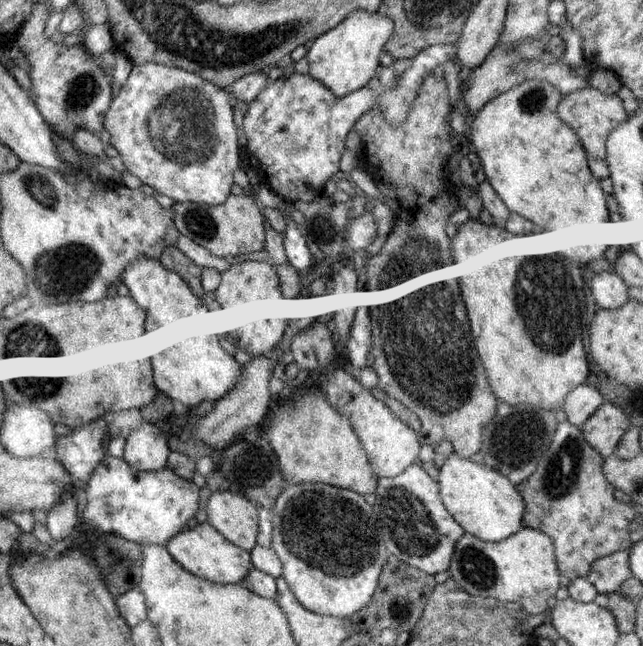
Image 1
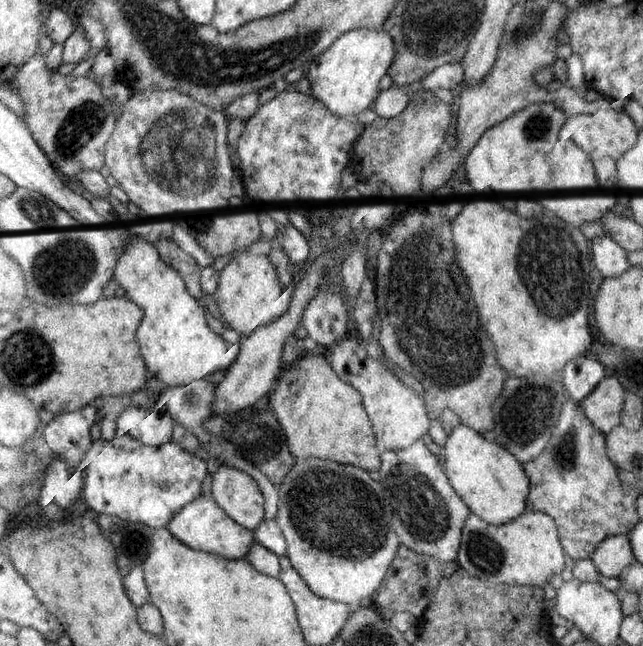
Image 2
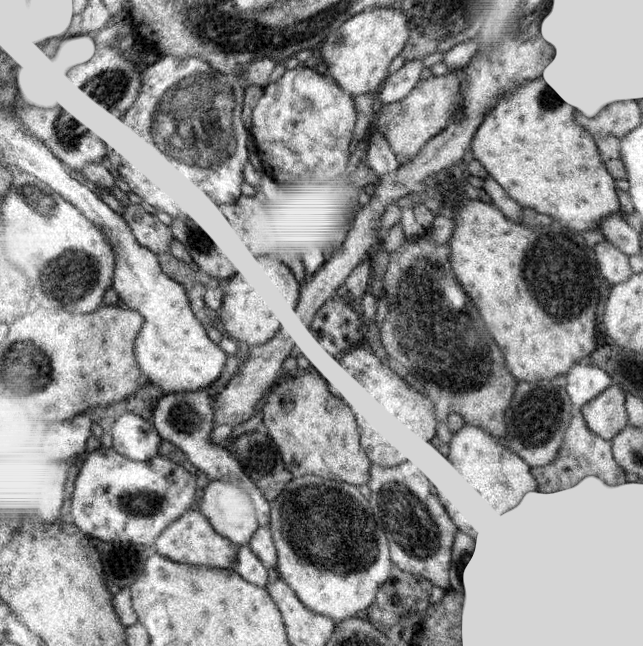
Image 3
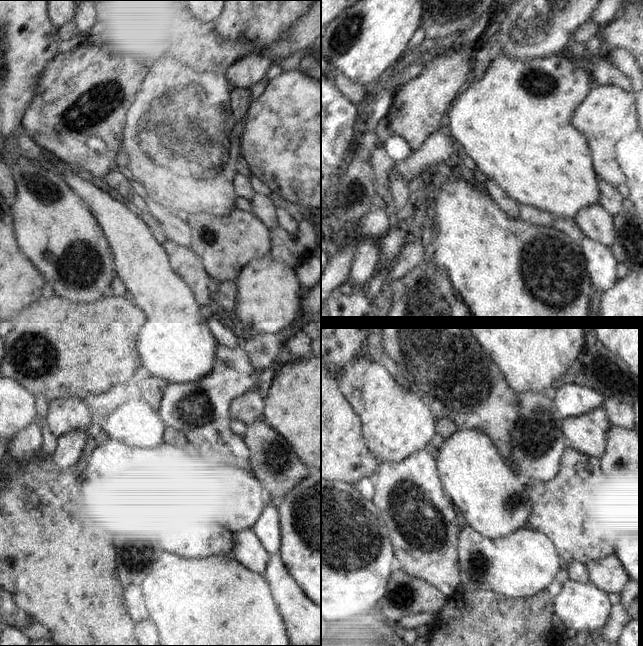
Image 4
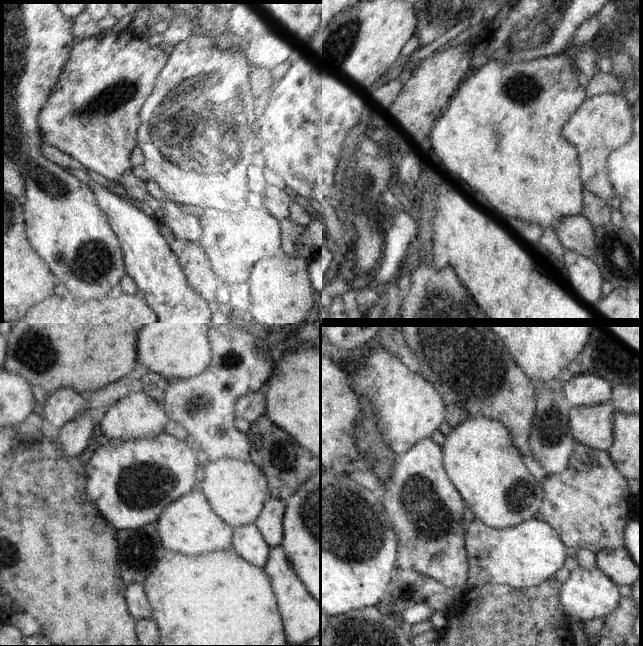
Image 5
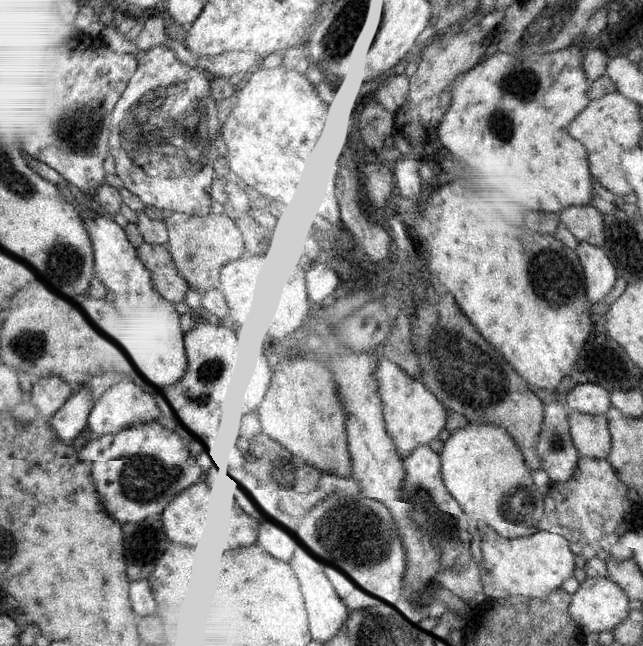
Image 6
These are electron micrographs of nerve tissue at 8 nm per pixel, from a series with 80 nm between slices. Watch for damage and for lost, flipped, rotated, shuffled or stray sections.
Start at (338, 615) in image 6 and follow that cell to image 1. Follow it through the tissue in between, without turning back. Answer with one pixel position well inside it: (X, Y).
(319, 637)

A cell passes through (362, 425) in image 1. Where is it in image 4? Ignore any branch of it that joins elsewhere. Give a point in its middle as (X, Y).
(395, 424)

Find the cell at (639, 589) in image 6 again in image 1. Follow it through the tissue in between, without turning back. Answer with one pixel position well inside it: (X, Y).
(607, 574)

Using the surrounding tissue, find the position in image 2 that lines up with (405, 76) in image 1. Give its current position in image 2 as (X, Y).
(402, 102)

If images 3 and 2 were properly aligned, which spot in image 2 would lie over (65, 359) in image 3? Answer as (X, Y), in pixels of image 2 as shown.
(67, 349)

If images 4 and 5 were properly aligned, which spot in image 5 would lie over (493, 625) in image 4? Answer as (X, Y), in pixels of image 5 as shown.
(498, 618)

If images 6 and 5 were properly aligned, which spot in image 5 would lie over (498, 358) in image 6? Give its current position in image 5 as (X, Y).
(502, 346)

